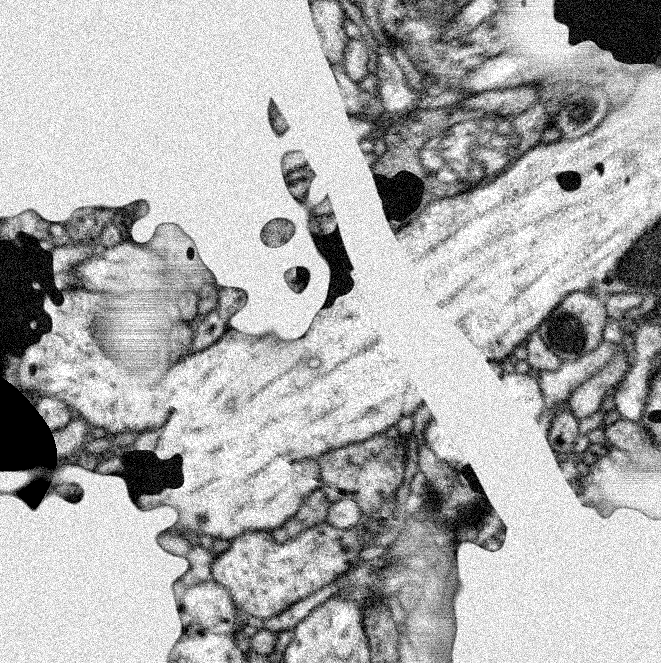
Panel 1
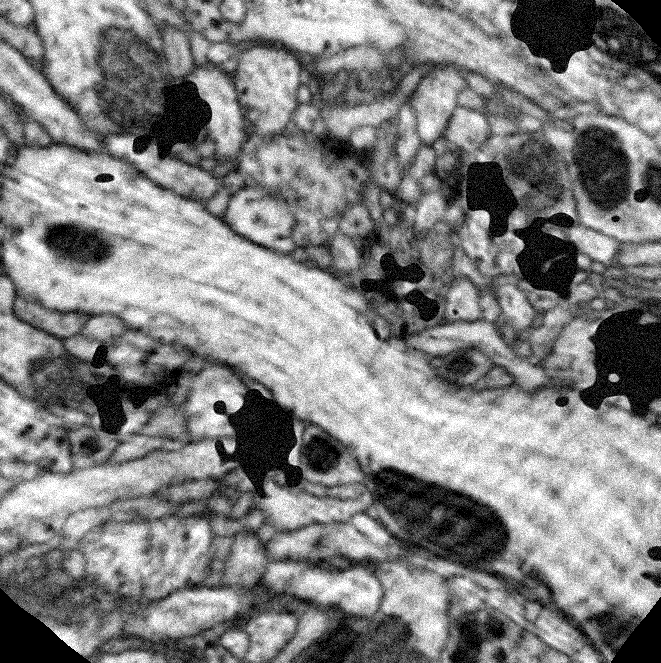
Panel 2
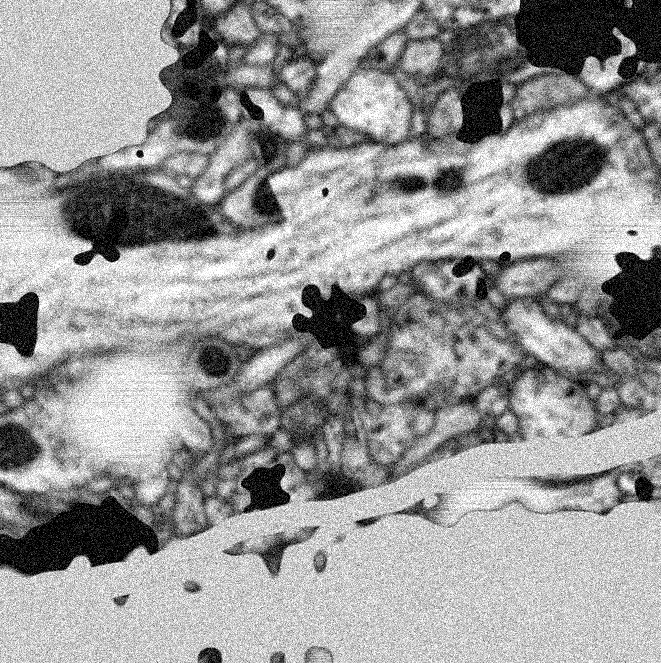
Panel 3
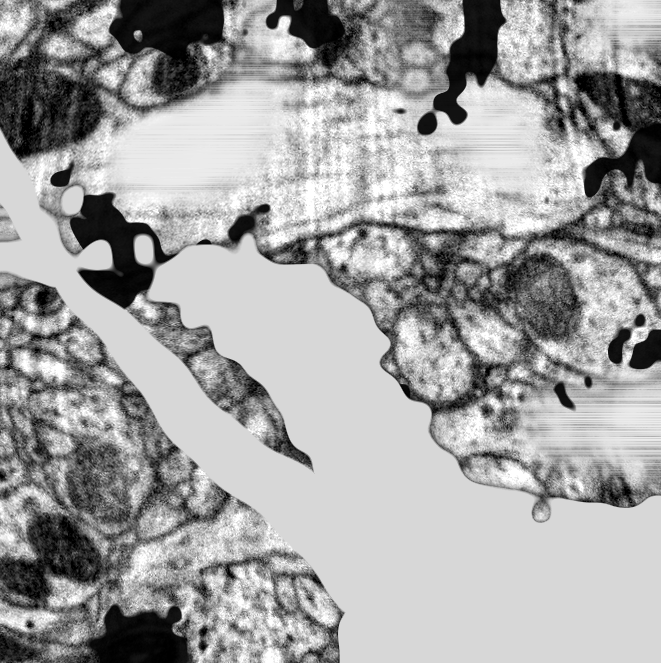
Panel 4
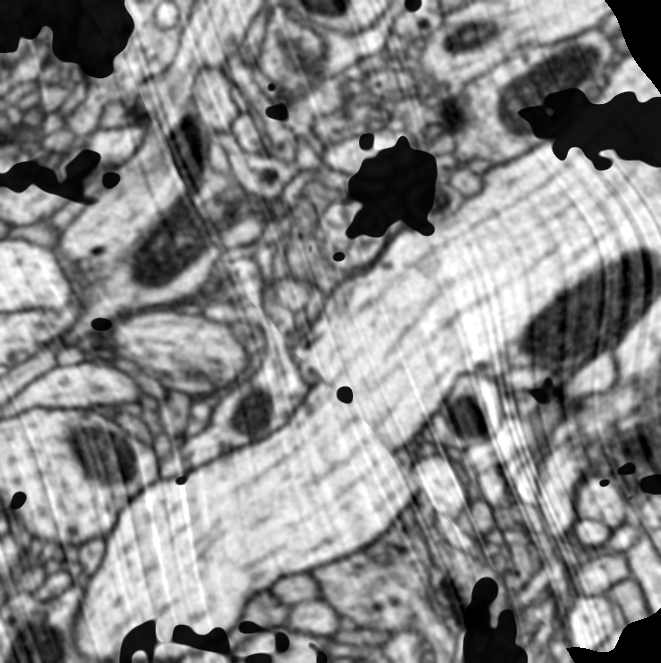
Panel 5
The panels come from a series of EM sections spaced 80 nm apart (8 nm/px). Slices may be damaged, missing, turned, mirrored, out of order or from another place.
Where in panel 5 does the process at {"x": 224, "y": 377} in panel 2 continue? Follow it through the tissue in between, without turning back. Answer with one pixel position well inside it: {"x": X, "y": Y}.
{"x": 437, "y": 486}

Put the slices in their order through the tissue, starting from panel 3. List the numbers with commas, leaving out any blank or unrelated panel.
3, 2, 4, 1, 5

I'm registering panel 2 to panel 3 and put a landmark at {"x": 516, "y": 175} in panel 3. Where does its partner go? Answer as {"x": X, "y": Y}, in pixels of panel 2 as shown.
{"x": 132, "y": 269}

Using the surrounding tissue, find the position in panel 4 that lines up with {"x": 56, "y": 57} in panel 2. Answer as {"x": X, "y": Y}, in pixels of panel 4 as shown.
{"x": 618, "y": 280}

